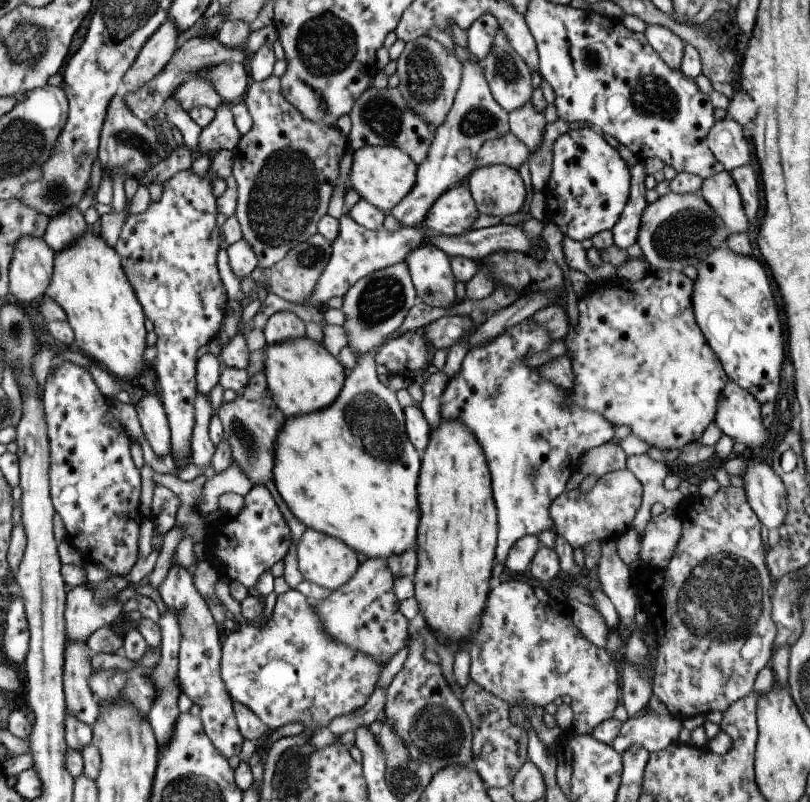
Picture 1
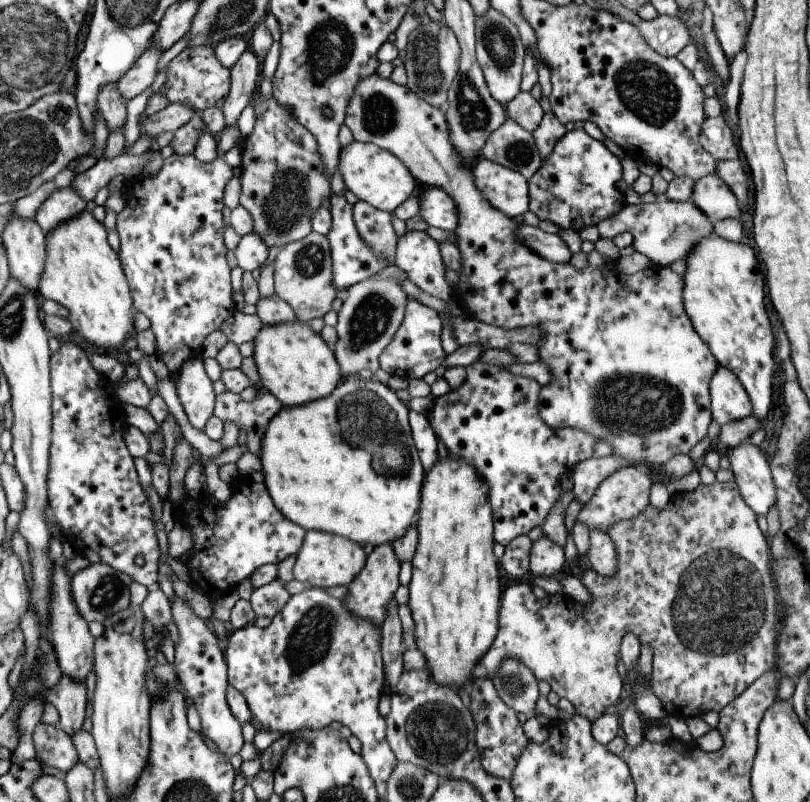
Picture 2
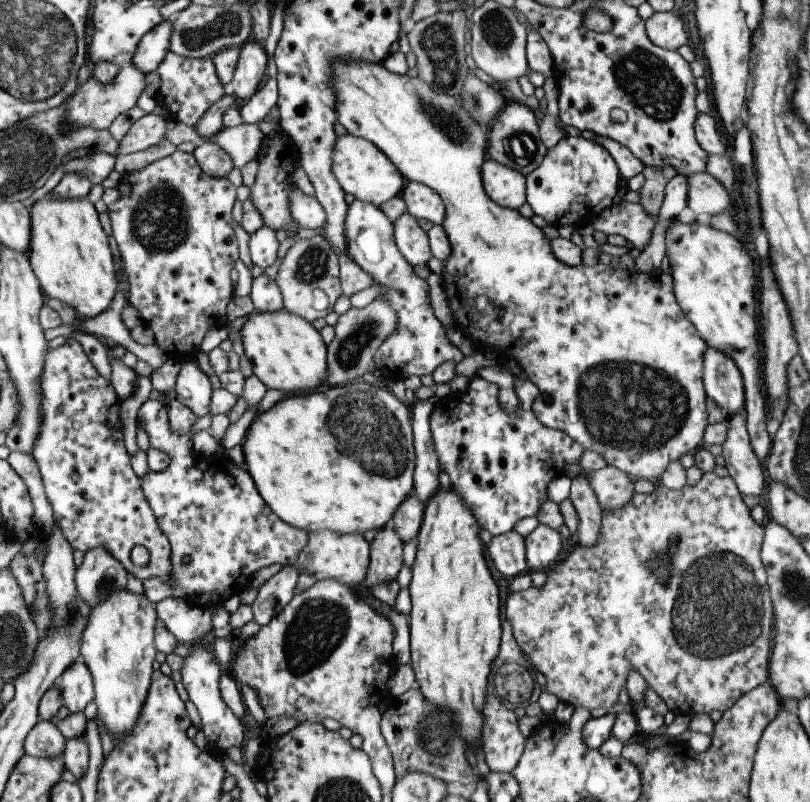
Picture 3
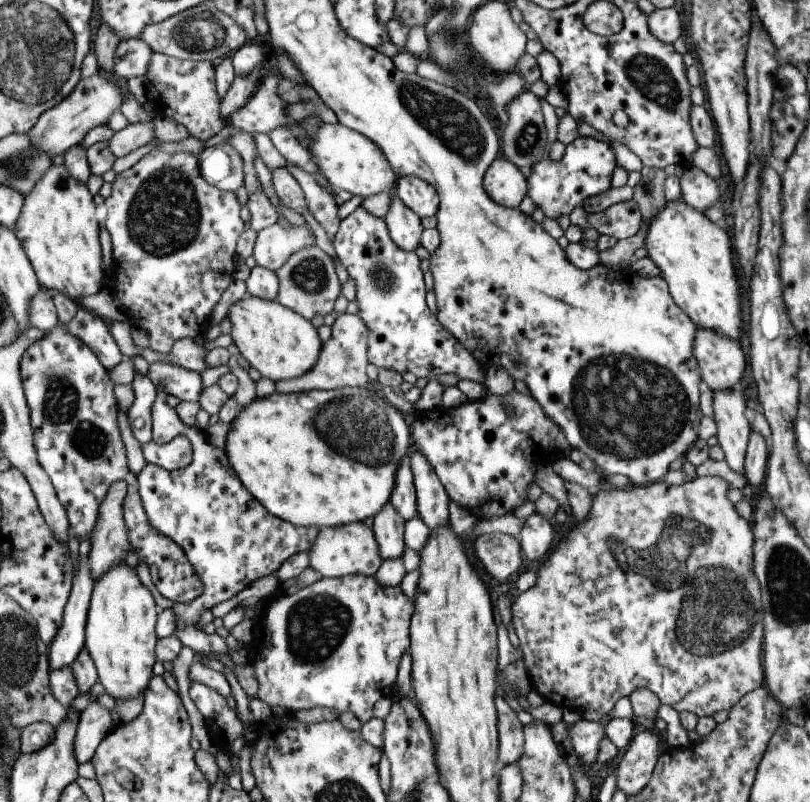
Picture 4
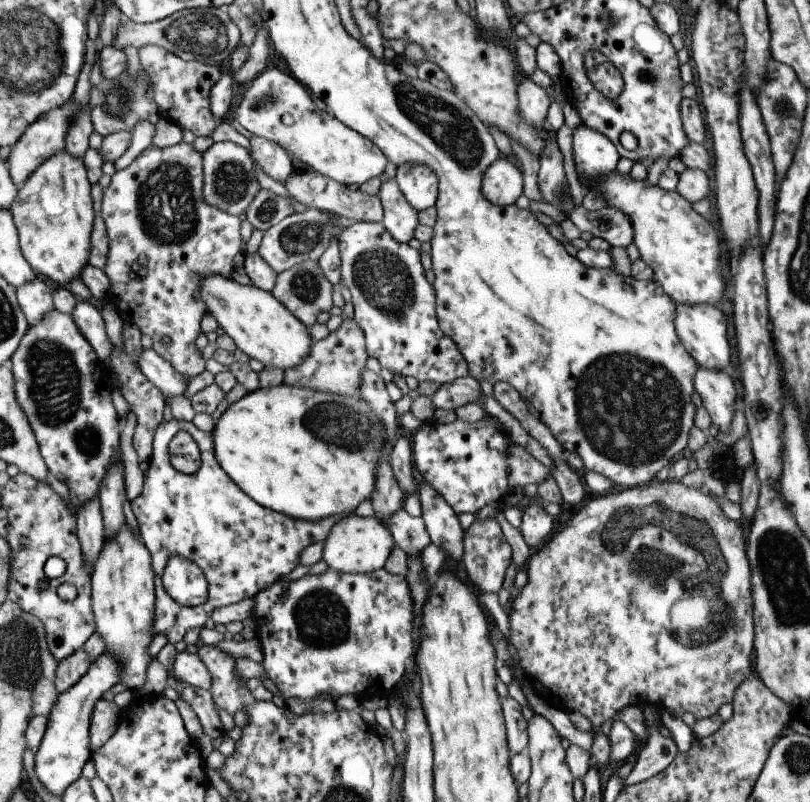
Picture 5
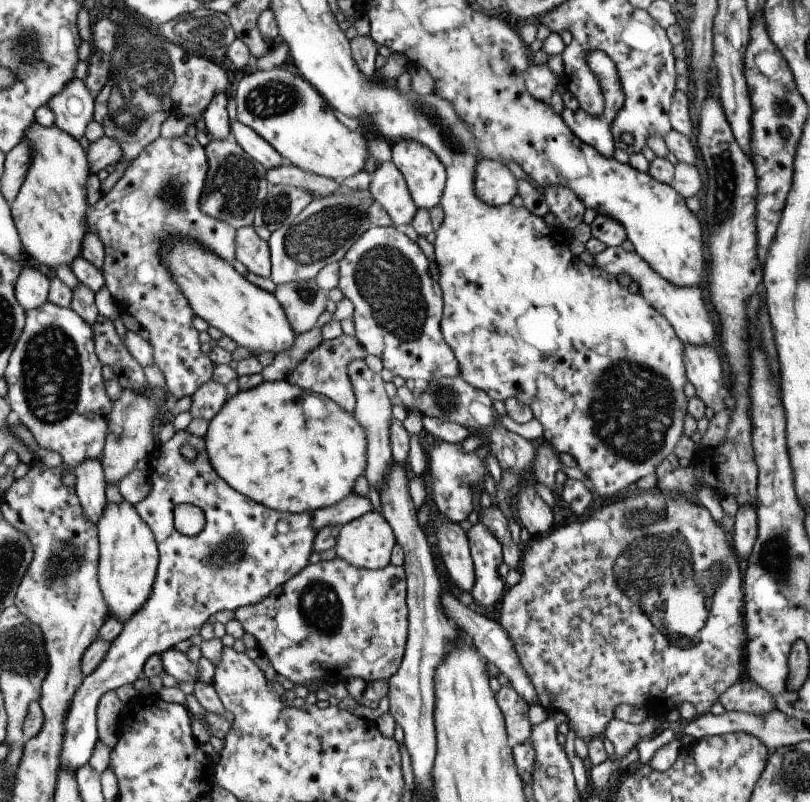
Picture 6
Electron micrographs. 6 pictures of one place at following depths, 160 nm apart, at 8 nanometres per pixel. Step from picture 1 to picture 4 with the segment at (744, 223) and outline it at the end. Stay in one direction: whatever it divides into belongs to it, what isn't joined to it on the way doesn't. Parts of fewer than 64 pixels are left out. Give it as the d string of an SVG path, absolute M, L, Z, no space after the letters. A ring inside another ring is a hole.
M684 168L679 176L679 185L682 202L697 212L703 213L709 206L718 204L719 188L699 168Z

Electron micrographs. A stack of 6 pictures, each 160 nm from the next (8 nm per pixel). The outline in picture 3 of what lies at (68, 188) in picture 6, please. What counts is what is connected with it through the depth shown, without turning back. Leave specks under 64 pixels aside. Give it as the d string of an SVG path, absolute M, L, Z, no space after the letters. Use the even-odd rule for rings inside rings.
M46 193L30 206L28 213L30 218L30 243L28 244L26 255L28 256L33 274L37 279L43 296L49 299L57 299L68 304L76 312L78 319L83 318L89 320L91 317L97 316L100 312L107 310L112 296L115 294L118 280L115 274L113 259L108 247L108 238L103 232L102 224L99 222L98 213L95 211L93 204L87 199L87 197L82 199L60 199L50 197L50 194Z

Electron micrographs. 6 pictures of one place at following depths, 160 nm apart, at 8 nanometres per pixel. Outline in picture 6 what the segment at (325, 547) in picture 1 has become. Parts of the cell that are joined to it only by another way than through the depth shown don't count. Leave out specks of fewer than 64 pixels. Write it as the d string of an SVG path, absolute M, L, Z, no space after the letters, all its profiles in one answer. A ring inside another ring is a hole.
M369 511L342 524L334 544L335 554L346 563L357 568L380 569L390 563L390 556L396 540L390 524L380 512Z

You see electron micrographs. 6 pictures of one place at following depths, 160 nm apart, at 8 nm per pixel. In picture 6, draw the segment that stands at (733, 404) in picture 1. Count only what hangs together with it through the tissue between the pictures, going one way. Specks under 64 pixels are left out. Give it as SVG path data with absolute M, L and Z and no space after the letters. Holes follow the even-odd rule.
M621 245L606 247L603 252L596 254L594 262L601 270L613 276L627 275L637 282L638 293L661 316L667 319L675 336L683 343L690 345L709 345L713 342L713 322L703 304L703 294L698 287L676 287L661 278L635 251L625 251Z

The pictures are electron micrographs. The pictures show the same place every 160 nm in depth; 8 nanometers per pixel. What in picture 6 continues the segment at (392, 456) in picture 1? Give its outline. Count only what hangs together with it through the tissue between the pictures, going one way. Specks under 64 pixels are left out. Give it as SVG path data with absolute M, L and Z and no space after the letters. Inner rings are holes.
M283 380L238 390L208 420L203 438L211 468L235 492L274 511L302 513L334 505L353 492L355 478L364 474L365 437L354 416L338 404Z

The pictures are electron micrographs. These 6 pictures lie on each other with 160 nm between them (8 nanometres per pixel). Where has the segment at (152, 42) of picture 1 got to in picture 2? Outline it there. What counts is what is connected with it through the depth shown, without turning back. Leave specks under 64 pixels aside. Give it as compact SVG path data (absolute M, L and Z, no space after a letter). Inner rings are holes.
M150 44L133 62L131 68L128 68L127 72L114 82L121 98L126 101L131 100L153 82L155 74L158 72L156 66L160 54L160 50Z

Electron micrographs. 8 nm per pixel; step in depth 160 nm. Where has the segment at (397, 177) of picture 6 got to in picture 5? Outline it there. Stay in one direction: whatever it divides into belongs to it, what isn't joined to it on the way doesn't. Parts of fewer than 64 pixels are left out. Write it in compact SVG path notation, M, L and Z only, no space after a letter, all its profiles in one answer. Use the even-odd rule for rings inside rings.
M394 177L382 179L376 195L382 206L380 223L397 242L407 243L418 225L416 210L405 200Z

